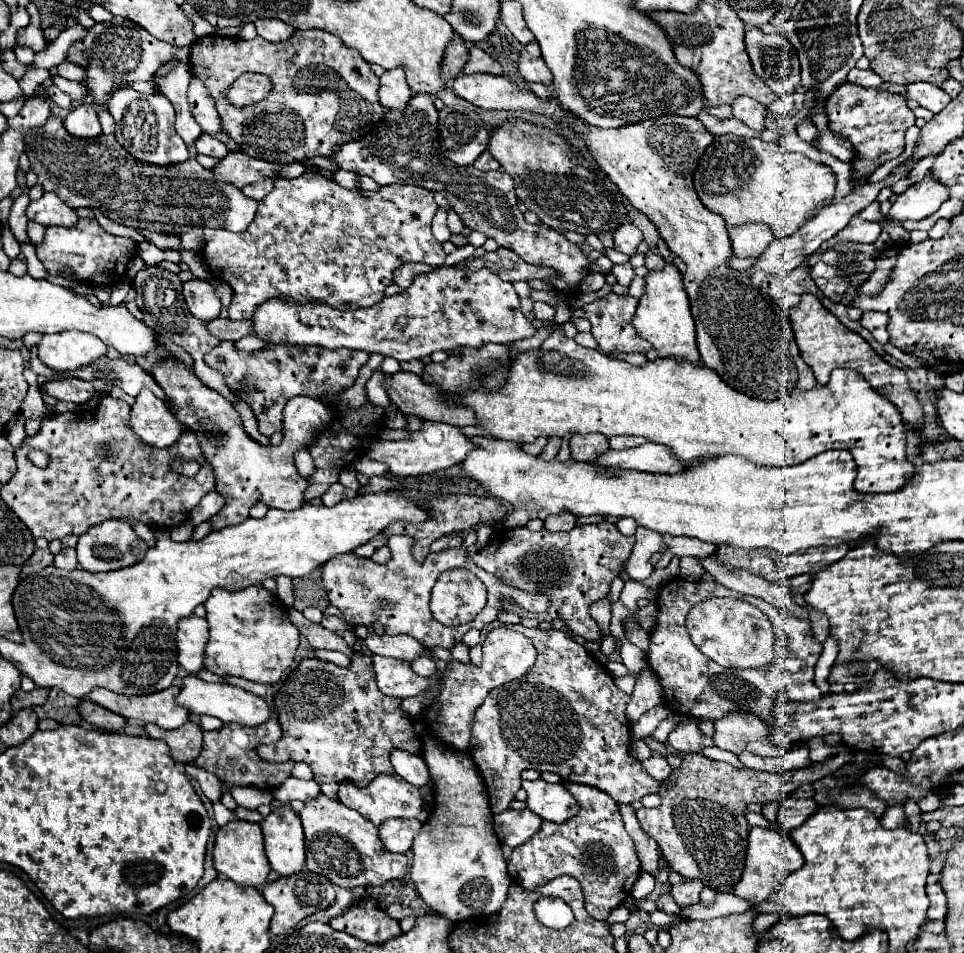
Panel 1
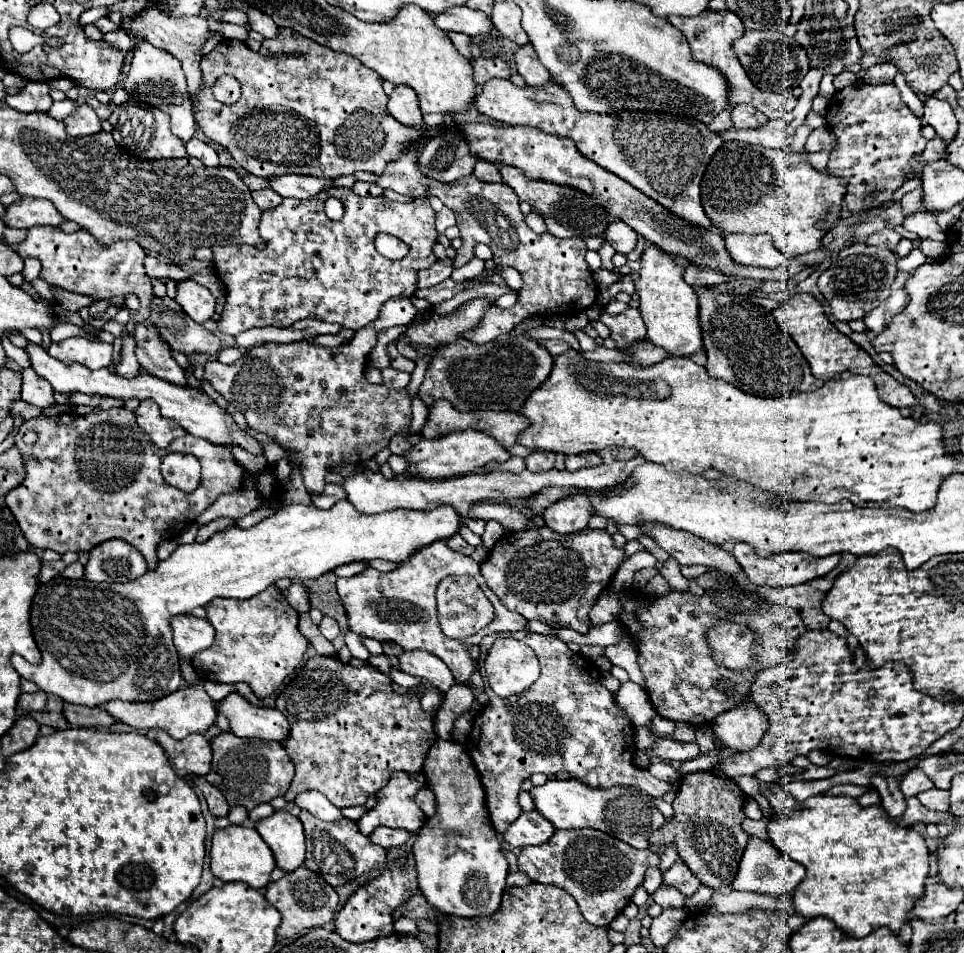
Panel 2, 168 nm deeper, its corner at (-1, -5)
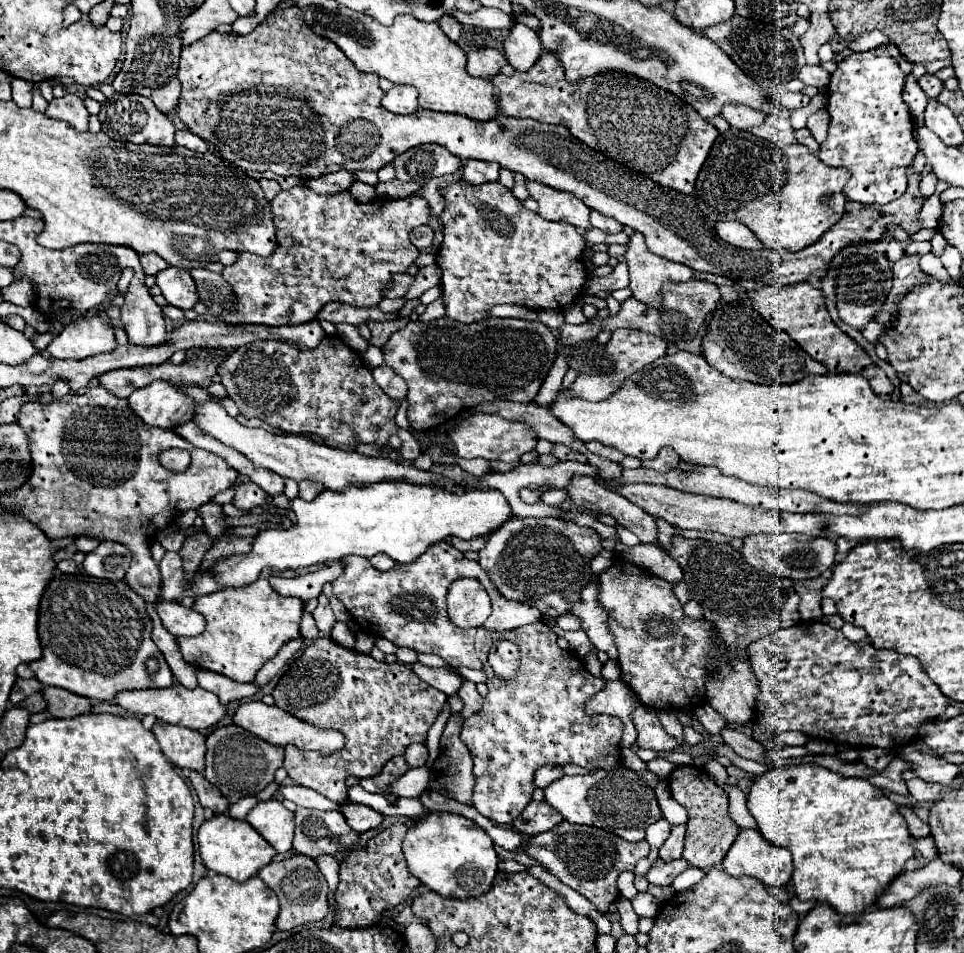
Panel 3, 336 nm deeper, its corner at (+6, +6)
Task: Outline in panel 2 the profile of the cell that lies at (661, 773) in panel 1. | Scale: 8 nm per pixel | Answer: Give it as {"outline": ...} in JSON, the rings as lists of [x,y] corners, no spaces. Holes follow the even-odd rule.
{"outline":[[[656,762],[650,764],[648,770],[658,778],[658,780],[666,780],[666,782],[674,782],[678,778],[678,770],[672,768],[668,762]]]}

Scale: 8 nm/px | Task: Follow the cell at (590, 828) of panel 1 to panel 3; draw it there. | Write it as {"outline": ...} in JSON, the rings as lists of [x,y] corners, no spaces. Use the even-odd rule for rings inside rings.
{"outline":[[[563,821],[551,831],[529,837],[523,845],[523,851],[541,865],[545,865],[565,885],[587,897],[601,913],[607,913],[609,905],[619,897],[617,891],[619,873],[633,871],[637,861],[641,857],[647,857],[649,843],[647,841],[629,843],[603,829],[591,825],[571,825]]]}

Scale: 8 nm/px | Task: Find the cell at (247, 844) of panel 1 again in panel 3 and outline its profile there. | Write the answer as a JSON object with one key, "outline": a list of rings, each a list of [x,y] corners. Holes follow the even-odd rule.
{"outline":[[[225,813],[213,815],[213,819],[205,821],[199,827],[197,841],[199,841],[199,851],[205,867],[209,871],[223,873],[235,881],[247,881],[249,877],[255,877],[259,869],[265,867],[277,853],[261,835],[257,835],[257,831],[247,821],[233,819]]]}

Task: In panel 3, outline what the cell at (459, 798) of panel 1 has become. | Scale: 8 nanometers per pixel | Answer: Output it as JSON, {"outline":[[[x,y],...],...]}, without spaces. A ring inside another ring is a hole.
{"outline":[[[429,811],[413,827],[409,827],[403,841],[403,853],[409,871],[425,887],[443,897],[457,899],[469,899],[487,893],[499,863],[489,835],[481,831],[481,827],[477,827],[471,819],[447,811]]]}

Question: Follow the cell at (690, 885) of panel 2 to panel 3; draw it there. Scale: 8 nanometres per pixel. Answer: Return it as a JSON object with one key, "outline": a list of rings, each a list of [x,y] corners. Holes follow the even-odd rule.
{"outline":[[[685,825],[681,827],[671,827],[671,835],[659,849],[659,857],[663,861],[675,861],[683,857],[683,837],[685,837]]]}

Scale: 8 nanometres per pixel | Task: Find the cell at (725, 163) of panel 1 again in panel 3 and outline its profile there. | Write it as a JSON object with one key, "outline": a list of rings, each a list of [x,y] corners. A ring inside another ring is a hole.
{"outline":[[[729,129],[717,137],[713,143],[707,161],[703,163],[697,183],[695,199],[699,209],[711,221],[739,221],[747,225],[765,247],[783,249],[783,251],[801,251],[807,245],[813,245],[831,225],[843,217],[845,197],[843,187],[849,179],[849,171],[843,167],[829,167],[821,163],[809,149],[801,143],[781,145],[757,139],[749,131]]]}

